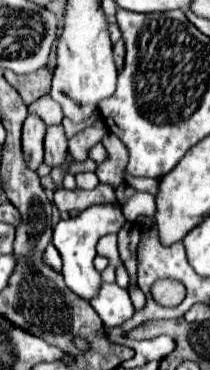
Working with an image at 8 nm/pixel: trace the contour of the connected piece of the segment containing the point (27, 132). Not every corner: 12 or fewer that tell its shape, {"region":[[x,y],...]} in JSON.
{"region":[[28,115],[22,127],[22,153],[28,169],[42,163],[46,125]]}

